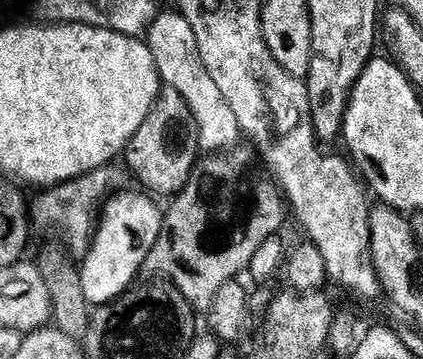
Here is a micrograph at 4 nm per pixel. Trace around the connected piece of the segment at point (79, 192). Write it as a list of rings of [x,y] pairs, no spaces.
[[[120,164],[100,166],[82,177],[72,178],[70,181],[61,182],[57,186],[43,189],[37,193],[40,195],[35,198],[33,204],[32,201],[30,204],[31,223],[35,227],[37,225],[40,228],[54,228],[60,233],[61,240],[59,239],[59,241],[63,245],[89,245],[96,227],[95,214],[103,198],[111,192],[127,191],[131,187],[129,184],[132,184],[132,177],[127,167]]]

